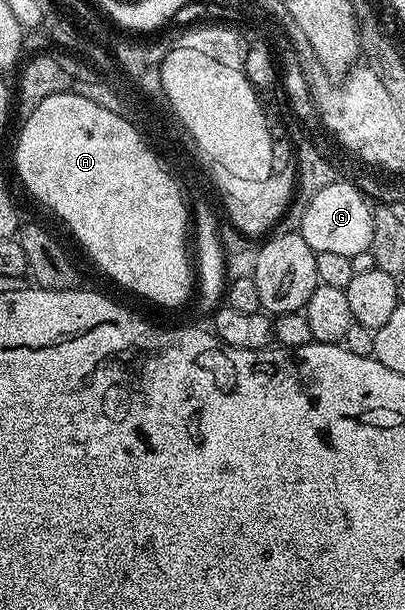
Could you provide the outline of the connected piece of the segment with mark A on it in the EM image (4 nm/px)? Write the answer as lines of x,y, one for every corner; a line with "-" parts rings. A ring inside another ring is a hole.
55,93
44,98
36,107
35,112
23,120
21,137
17,140
17,176
25,183
25,188
41,204
46,204
67,227
73,231
73,236
85,247
85,252
114,280
122,284
129,292
150,300
153,304
162,304
165,308
177,308
185,299
190,299
195,288
195,268
191,263
191,212
187,200
177,195
175,182
170,182
167,173
161,172
157,159
151,150
143,147
142,140
137,140
135,130
123,118
115,117
111,110
95,106
95,102
80,100
75,94

